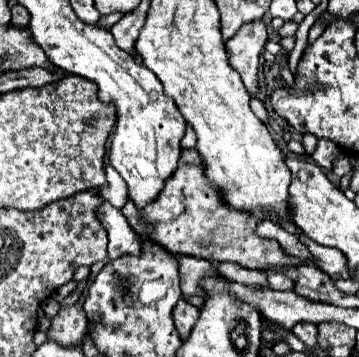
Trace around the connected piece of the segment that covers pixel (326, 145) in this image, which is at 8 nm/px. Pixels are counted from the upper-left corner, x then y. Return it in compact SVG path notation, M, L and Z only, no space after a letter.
M325 138L318 139L317 147L311 155L315 163L323 169L331 171L333 160L340 154L338 146Z

